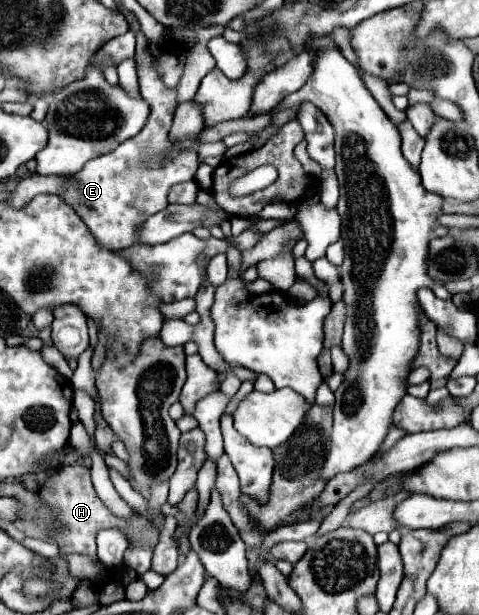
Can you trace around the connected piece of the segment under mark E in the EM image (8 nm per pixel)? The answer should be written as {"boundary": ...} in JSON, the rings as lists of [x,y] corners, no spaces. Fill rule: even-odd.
{"boundary":[[[137,32],[137,76],[141,96],[149,102],[151,114],[145,128],[117,146],[113,152],[89,160],[81,172],[77,172],[67,188],[59,194],[65,204],[73,206],[93,236],[111,250],[123,250],[139,242],[139,224],[151,214],[167,208],[167,192],[173,184],[187,182],[195,176],[199,166],[195,148],[179,150],[169,144],[169,130],[177,108],[177,90],[167,88],[161,80],[157,60],[149,52],[149,40],[143,32]],[[157,154],[169,154],[171,158],[157,160]]]}

